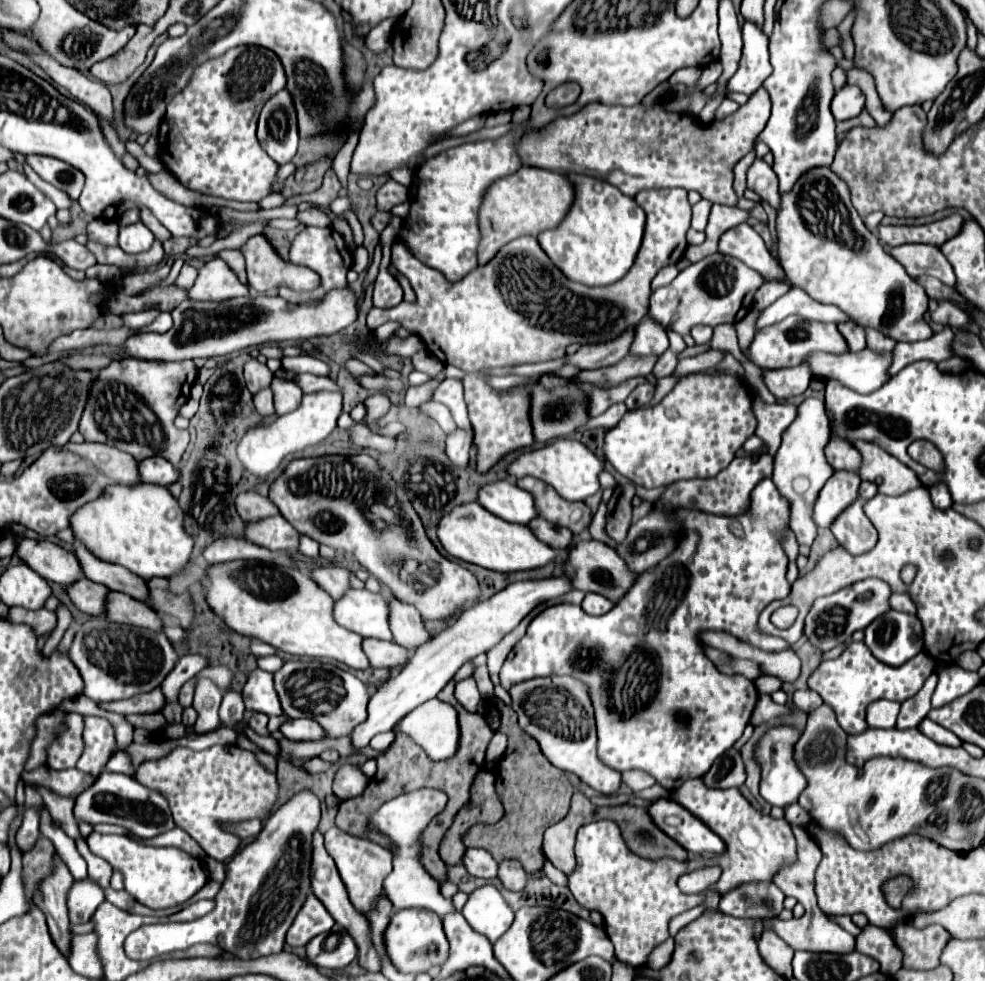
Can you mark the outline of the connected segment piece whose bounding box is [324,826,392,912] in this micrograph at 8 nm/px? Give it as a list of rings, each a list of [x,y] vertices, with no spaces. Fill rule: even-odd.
[[[332,826],[324,834],[324,844],[326,844],[328,854],[334,858],[336,866],[338,866],[338,872],[342,876],[342,882],[344,882],[346,890],[348,890],[350,902],[360,912],[368,912],[374,906],[374,900],[382,894],[382,880],[392,870],[392,854],[390,854],[390,850],[382,848],[376,842],[368,842],[366,838],[346,834],[338,826]]]

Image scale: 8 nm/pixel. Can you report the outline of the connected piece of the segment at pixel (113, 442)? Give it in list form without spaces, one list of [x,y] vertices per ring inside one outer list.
[[[122,360],[94,374],[88,400],[80,418],[80,432],[86,442],[102,442],[132,454],[136,460],[162,456],[174,466],[188,446],[188,432],[174,426],[178,408],[188,400],[198,368],[192,360],[182,362],[136,362]]]

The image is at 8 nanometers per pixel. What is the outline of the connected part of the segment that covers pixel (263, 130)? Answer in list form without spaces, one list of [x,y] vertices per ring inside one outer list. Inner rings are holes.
[[[288,90],[272,96],[262,112],[256,132],[262,150],[280,166],[292,162],[298,150],[298,126],[296,110]]]

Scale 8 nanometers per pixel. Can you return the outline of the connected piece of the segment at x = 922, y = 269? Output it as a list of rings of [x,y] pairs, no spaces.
[[[902,244],[902,246],[892,248],[890,254],[906,268],[906,272],[912,278],[928,274],[928,276],[934,276],[948,286],[954,286],[954,282],[956,282],[956,276],[954,276],[954,270],[952,270],[950,262],[942,254],[942,250],[936,248],[936,246],[930,246],[930,244]]]

